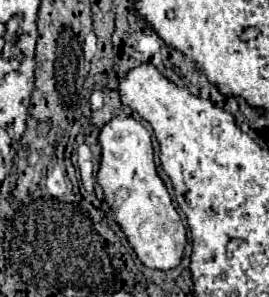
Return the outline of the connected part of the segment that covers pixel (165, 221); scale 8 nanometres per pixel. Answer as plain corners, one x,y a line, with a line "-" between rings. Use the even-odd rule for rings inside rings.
116,116
102,126
98,144
102,150
98,184
102,186
104,200
112,208
112,214
134,248
138,260
144,266
156,270
176,268
184,252
186,228
182,226
182,220
172,206
172,198
164,182
156,174
154,150
148,130
142,126
142,122
130,116

